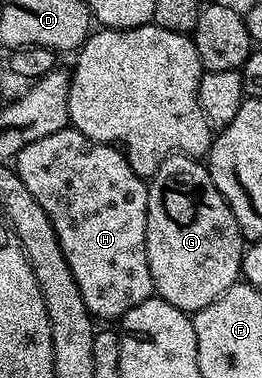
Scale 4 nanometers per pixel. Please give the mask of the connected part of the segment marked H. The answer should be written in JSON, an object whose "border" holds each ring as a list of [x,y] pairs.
{"border":[[[67,128],[23,148],[16,169],[28,192],[48,212],[91,316],[118,320],[152,297],[155,288],[146,255],[147,183],[132,172],[117,145],[97,142]]]}

